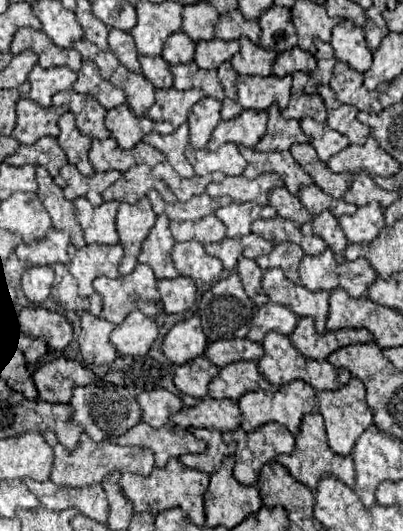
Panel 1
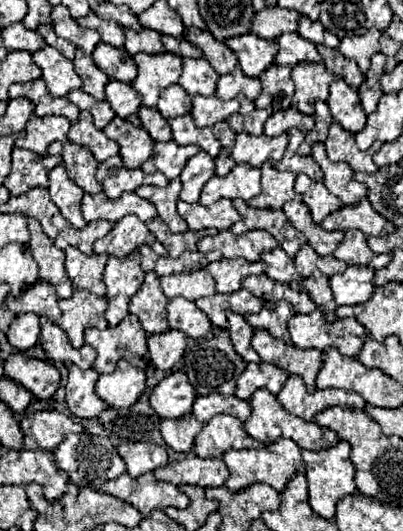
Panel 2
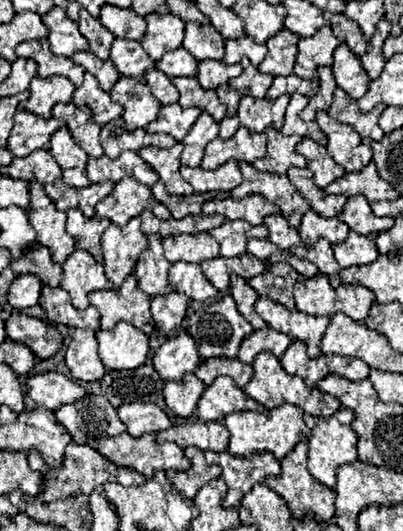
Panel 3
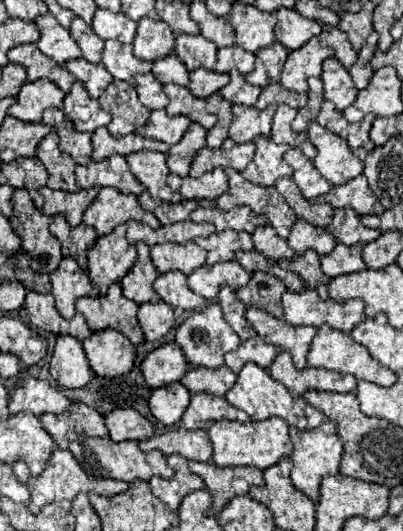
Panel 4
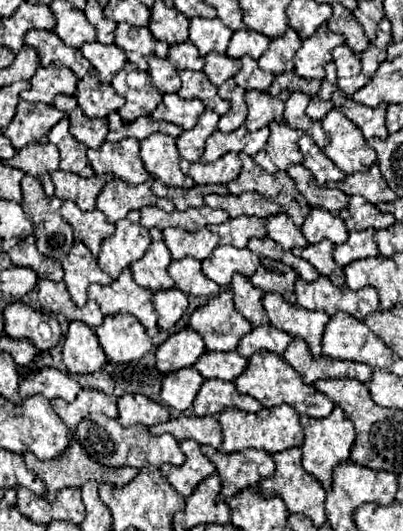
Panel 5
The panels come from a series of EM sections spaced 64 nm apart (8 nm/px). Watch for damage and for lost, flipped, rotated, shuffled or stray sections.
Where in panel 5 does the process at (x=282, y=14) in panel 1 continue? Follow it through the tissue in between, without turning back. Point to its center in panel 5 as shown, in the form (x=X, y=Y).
(x=279, y=60)

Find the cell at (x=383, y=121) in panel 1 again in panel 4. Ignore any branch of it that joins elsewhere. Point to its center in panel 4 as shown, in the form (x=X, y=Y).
(x=391, y=170)

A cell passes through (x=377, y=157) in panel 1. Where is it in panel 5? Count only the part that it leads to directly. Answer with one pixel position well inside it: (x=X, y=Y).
(x=372, y=186)

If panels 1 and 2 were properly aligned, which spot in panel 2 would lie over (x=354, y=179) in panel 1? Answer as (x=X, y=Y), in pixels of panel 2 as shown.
(x=346, y=237)

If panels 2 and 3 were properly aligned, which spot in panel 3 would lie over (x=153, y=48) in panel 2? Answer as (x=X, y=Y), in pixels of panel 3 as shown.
(x=159, y=8)

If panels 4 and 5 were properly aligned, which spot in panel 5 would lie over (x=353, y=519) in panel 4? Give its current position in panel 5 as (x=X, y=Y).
(x=362, y=505)

